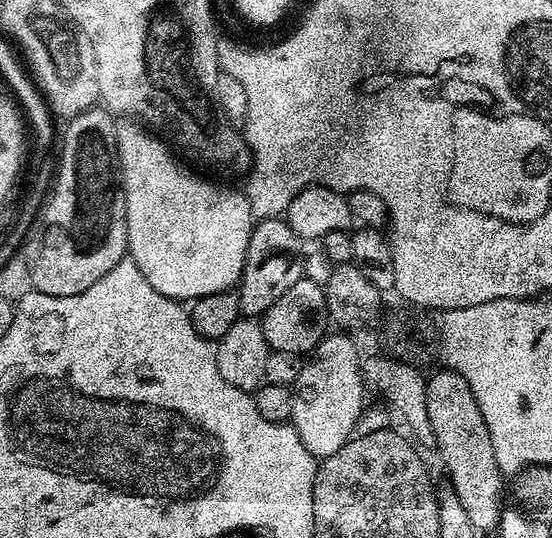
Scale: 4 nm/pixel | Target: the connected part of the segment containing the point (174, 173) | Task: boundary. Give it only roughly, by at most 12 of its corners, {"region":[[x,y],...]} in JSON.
{"region":[[117,121],[127,257],[181,304],[231,291],[247,193]]}

